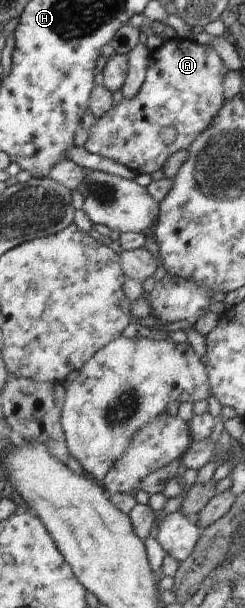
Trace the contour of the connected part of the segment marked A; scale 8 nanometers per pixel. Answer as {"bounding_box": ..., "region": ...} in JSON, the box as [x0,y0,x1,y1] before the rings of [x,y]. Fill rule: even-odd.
{"bounding_box":[84,37,229,175],"region":[[[174,37],[149,51],[148,65],[145,71],[145,80],[140,91],[131,100],[124,100],[116,107],[106,112],[101,118],[97,118],[96,124],[87,130],[88,140],[84,149],[90,153],[100,154],[106,159],[112,159],[120,165],[124,165],[136,173],[136,175],[154,173],[162,169],[164,162],[172,153],[182,148],[188,149],[200,132],[203,132],[216,112],[223,106],[224,78],[229,72],[222,58],[210,44],[199,44],[193,40],[183,40]],[[166,127],[177,130],[177,139],[170,145],[165,145],[160,138],[160,132]]]}

